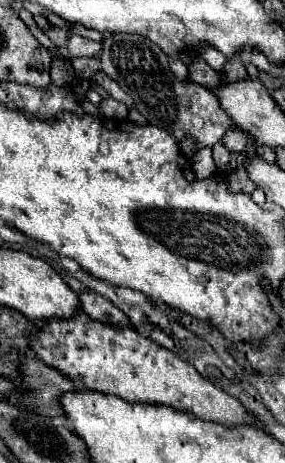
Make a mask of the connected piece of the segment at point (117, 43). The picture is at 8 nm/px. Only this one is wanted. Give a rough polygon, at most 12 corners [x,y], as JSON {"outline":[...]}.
{"outline":[[139,34],[107,36],[99,70],[149,124],[217,144],[235,124]]}

